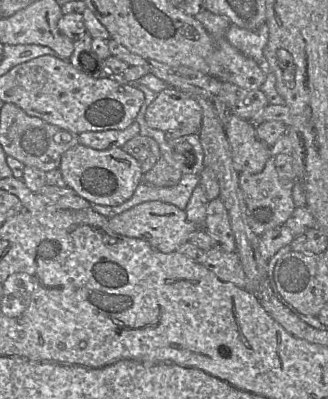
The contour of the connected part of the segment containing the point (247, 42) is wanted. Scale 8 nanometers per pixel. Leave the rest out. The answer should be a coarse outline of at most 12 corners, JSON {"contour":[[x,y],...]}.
{"contour":[[229,24],[225,38],[233,47],[266,69],[265,24],[247,30]]}

